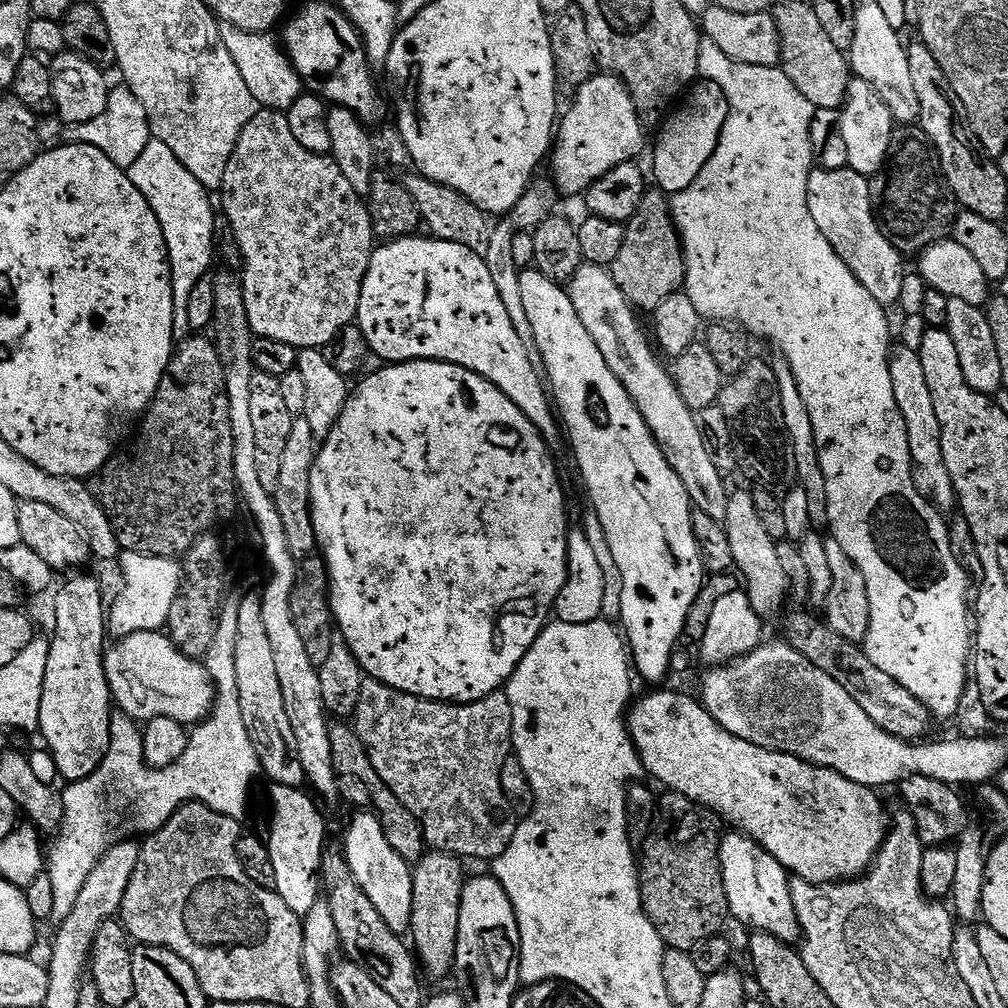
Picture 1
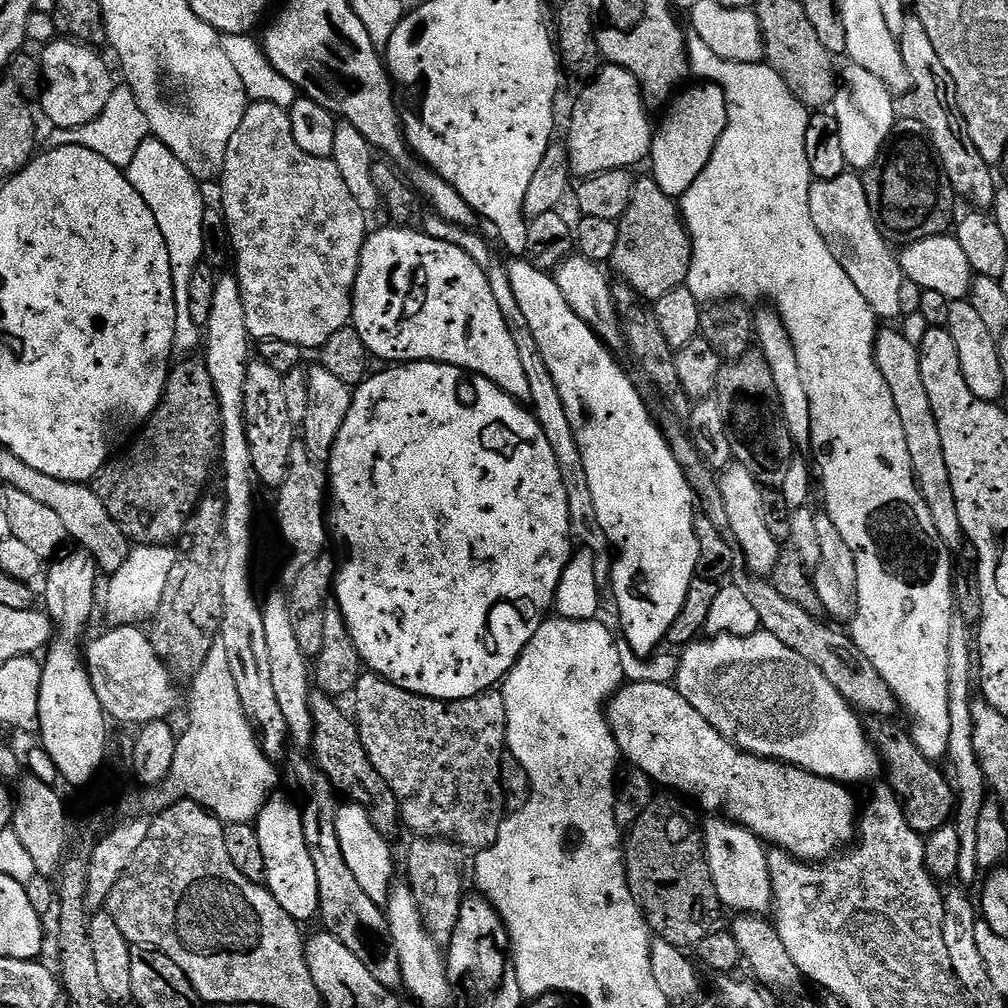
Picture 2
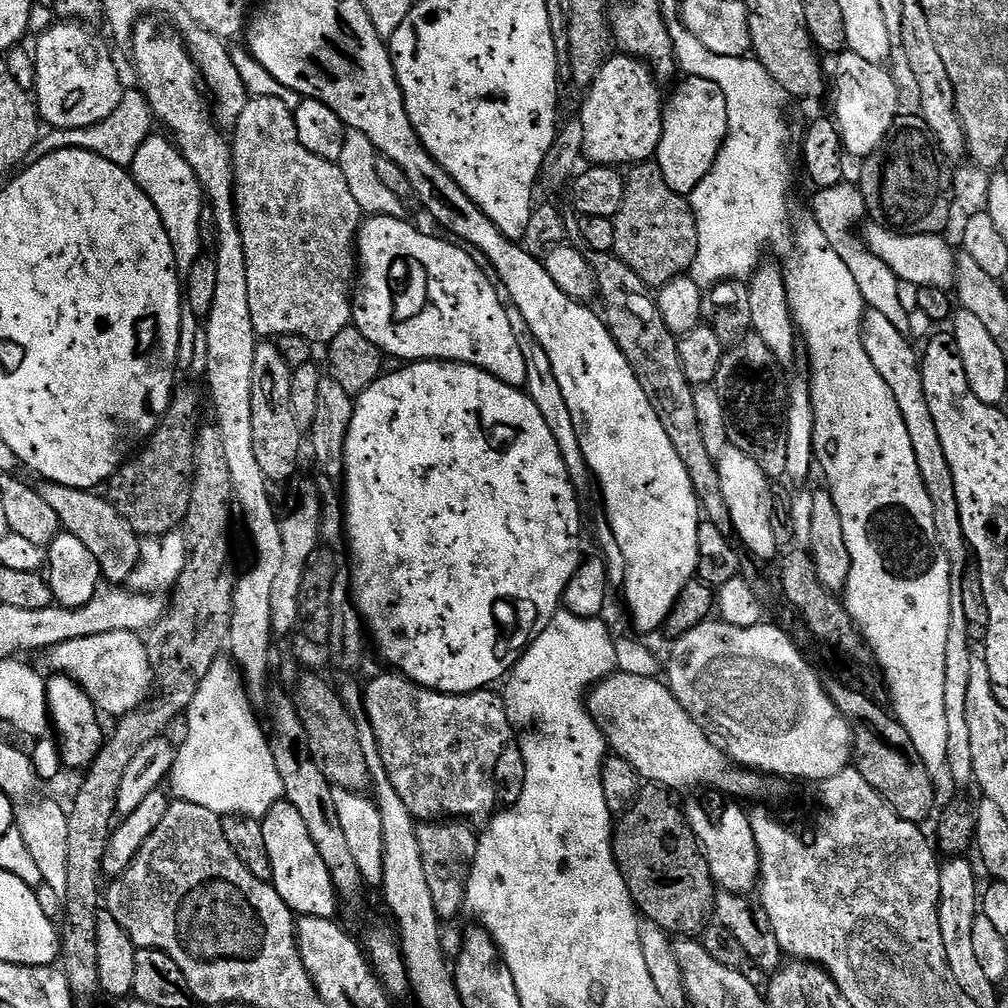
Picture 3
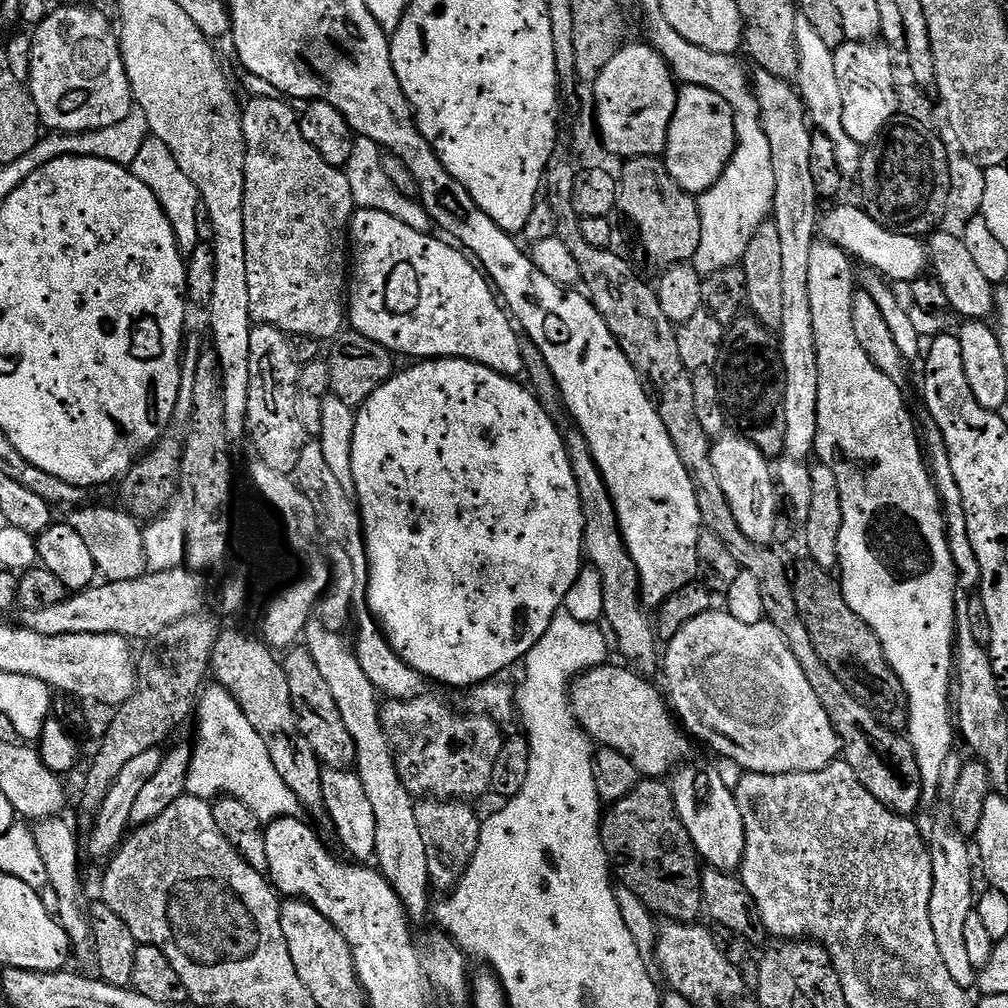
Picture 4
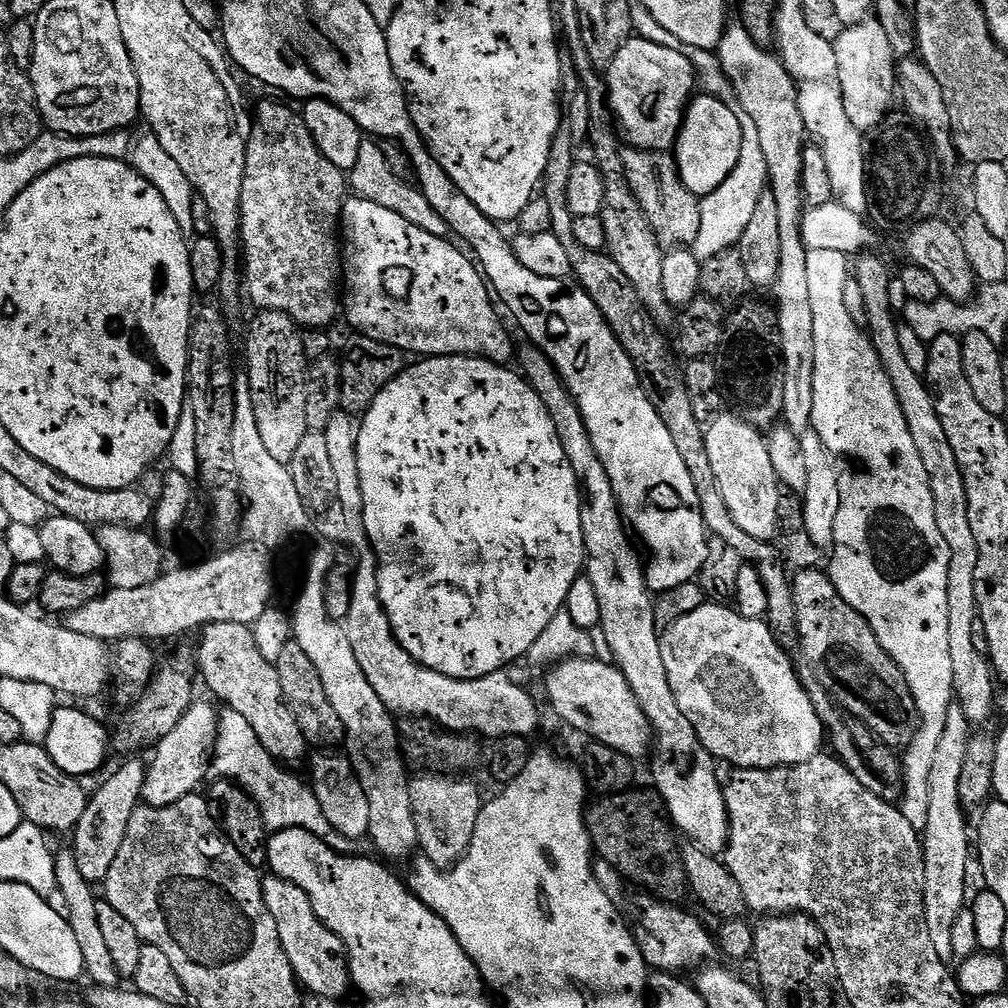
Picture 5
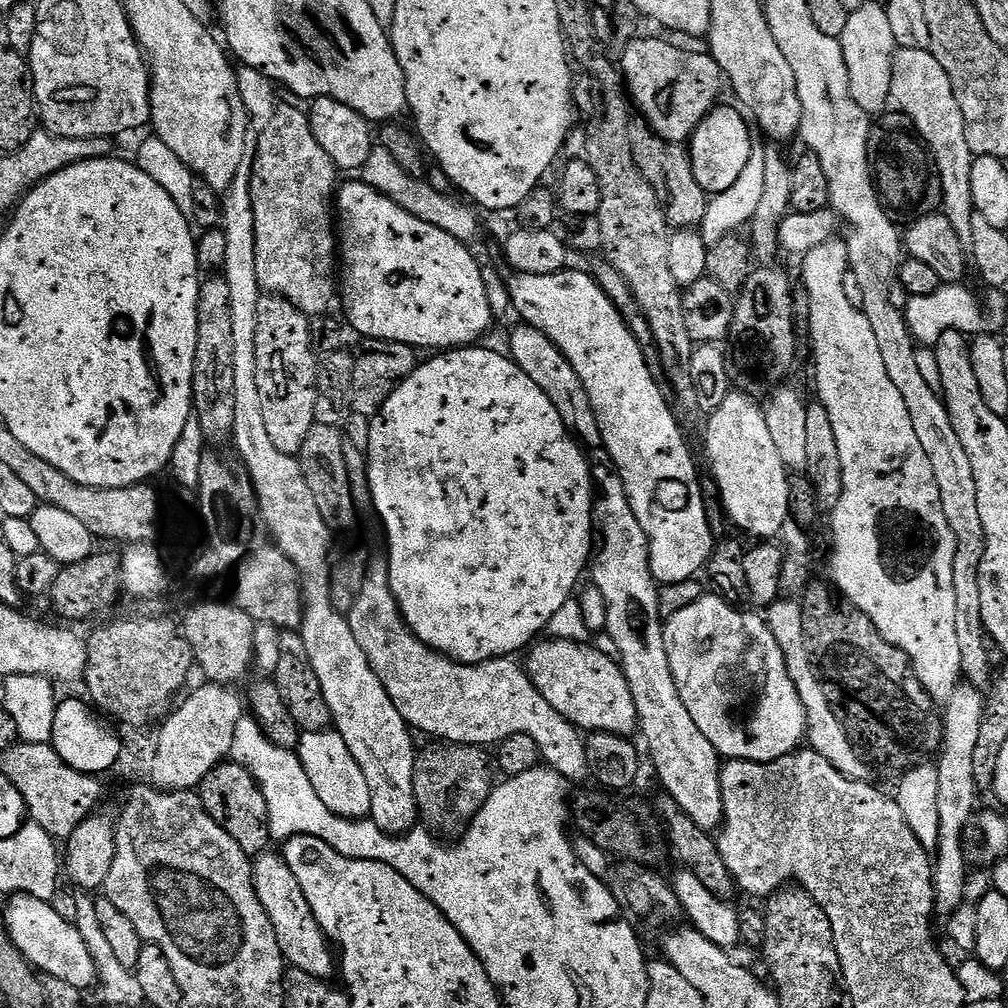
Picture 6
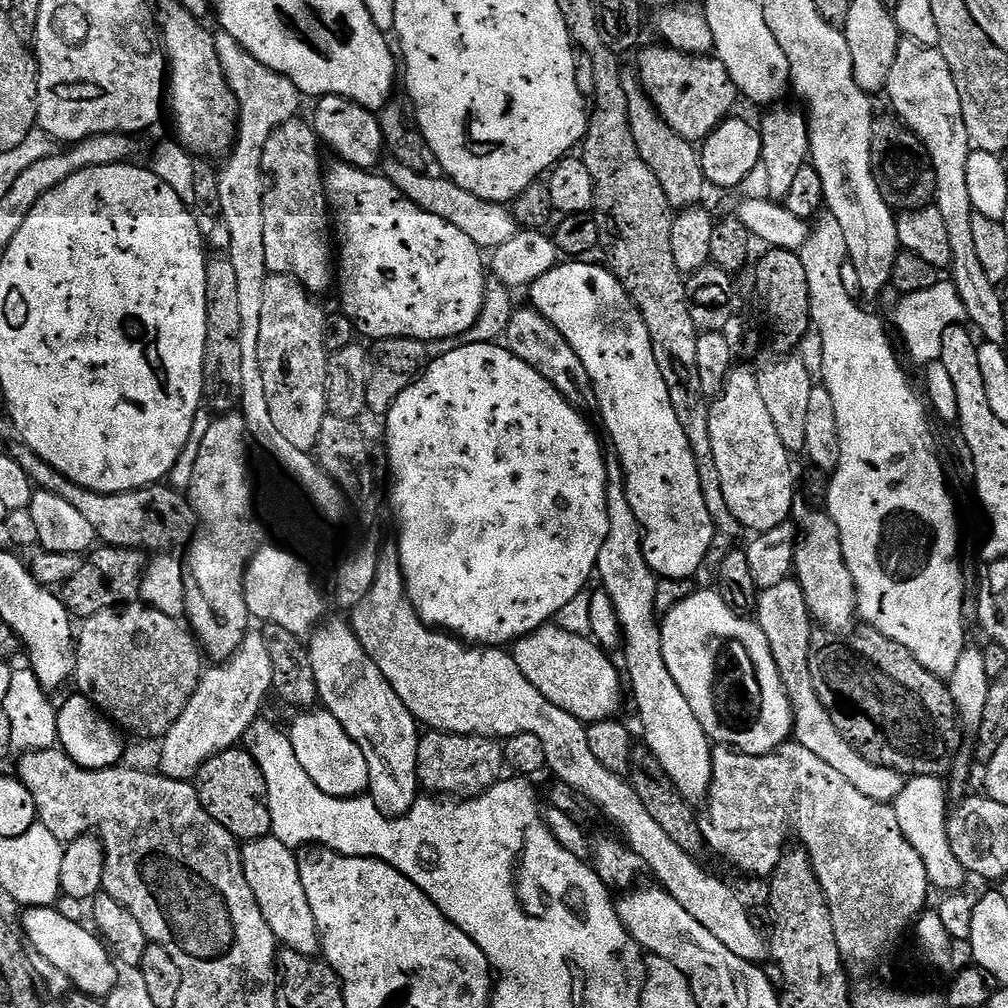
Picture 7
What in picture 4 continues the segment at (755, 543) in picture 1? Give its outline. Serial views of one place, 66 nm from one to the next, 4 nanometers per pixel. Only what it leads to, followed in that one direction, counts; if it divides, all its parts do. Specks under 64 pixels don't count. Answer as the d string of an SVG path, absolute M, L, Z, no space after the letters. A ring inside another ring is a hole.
M725 434L713 443L712 461L714 471L718 473L718 482L722 482L722 491L730 502L730 510L734 510L738 526L742 526L742 534L759 544L771 545L778 511L778 485L769 457L763 456L758 446L750 443L745 436Z

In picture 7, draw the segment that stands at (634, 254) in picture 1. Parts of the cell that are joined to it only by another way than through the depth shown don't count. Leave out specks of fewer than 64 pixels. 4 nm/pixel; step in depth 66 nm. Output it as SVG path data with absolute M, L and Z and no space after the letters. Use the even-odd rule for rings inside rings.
M625 71L621 75L622 86L626 94L626 114L630 118L630 134L634 136L634 146L638 146L638 154L642 154L642 162L654 170L654 178L662 182L662 190L666 190L666 198L673 209L694 208L701 203L706 189L704 171L700 165L700 154L693 141L682 138L658 114L652 100L640 86L640 77L635 71Z

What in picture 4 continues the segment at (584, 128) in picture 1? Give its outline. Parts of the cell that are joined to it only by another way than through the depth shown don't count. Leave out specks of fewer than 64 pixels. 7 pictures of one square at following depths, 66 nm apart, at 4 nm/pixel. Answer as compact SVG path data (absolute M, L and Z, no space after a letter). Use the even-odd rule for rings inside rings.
M625 43L618 54L610 58L606 70L598 74L594 85L599 143L604 143L610 155L620 156L624 160L639 156L663 157L676 109L677 77L651 43L643 43Z

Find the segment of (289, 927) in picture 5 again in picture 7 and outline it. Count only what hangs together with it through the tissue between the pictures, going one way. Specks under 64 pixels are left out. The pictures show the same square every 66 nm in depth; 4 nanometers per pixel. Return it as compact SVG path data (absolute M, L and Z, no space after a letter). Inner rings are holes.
M271 835L247 841L240 857L246 882L250 882L250 890L254 890L262 918L266 918L277 945L302 956L315 957L320 952L320 931L316 928L314 910L310 910L306 889L302 887L302 874L298 874L297 853Z

